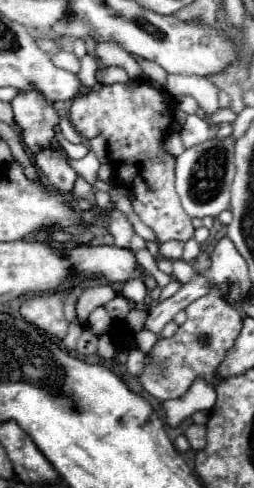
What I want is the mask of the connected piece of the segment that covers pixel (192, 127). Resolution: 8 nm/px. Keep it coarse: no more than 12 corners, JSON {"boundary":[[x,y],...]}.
{"boundary":[[189,115],[181,127],[183,147],[207,141],[209,125],[201,117]]}

